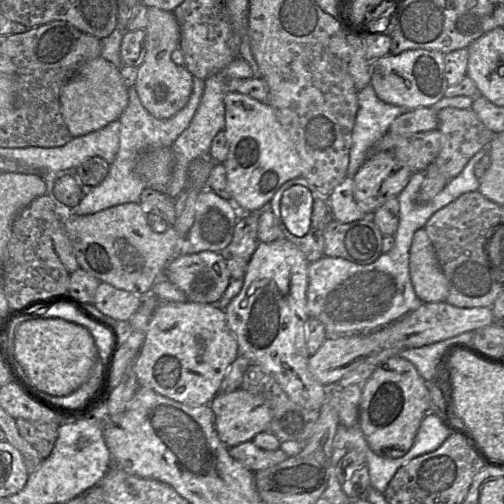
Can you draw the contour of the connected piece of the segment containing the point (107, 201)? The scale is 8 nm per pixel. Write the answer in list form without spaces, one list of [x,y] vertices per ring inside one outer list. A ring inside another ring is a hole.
[[[193,77],[193,89],[187,104],[174,116],[158,119],[152,116],[142,105],[134,86],[128,88],[128,104],[120,116],[120,144],[118,153],[110,164],[107,177],[83,197],[76,208],[68,208],[77,215],[94,214],[113,206],[140,202],[145,180],[137,173],[137,161],[147,151],[155,148],[171,148],[176,139],[190,125],[204,91],[204,80]]]

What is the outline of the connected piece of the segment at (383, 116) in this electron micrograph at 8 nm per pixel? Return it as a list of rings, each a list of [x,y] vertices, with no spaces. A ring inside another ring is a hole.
[[[370,85],[358,91],[357,100],[358,110],[352,129],[348,177],[356,174],[369,156],[372,146],[388,131],[393,120],[409,111],[381,101]]]

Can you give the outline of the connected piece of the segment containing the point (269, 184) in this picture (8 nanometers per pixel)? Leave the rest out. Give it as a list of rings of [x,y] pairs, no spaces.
[[[228,92],[224,98],[225,129],[228,142],[228,155],[223,162],[231,201],[240,213],[258,213],[268,208],[277,190],[287,181],[301,177],[302,165],[299,155],[287,133],[277,120],[272,108],[246,94]]]

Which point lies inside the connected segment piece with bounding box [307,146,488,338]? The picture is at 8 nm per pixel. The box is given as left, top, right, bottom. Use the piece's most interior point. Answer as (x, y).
(347, 297)

